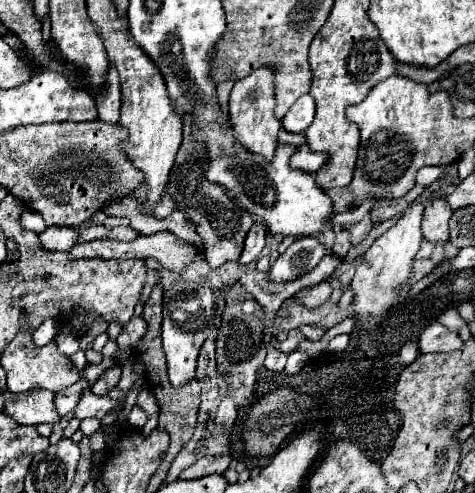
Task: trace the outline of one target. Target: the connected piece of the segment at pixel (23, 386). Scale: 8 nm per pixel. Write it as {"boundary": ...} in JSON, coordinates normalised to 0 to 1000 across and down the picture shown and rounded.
{"boundary":[[[55,665],[46,673],[38,673],[38,682],[8,710],[4,746],[13,751],[13,763],[17,763],[17,791],[38,795],[38,799],[72,787],[72,783],[122,795],[139,783],[156,779],[168,767],[168,755],[147,738],[143,722],[122,714],[114,690],[105,698],[97,698],[93,706],[76,706],[67,694],[67,677]]]}

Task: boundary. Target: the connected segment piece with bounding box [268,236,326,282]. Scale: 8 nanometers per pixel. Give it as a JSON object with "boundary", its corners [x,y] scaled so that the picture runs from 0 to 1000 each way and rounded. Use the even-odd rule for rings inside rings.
{"boundary":[[[627,483],[619,495],[589,515],[589,523],[573,535],[564,564],[573,572],[611,572],[640,556],[648,556],[686,515],[686,503],[665,483]]]}

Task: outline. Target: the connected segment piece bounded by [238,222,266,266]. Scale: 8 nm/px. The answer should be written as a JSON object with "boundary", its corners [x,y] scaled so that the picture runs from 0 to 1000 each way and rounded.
{"boundary":[[[539,450],[522,479],[518,479],[518,491],[514,491],[514,507],[509,507],[509,519],[501,523],[501,531],[509,540],[522,540],[526,531],[543,527],[543,519],[552,515],[556,507],[556,495],[560,495],[560,458],[552,450]]]}

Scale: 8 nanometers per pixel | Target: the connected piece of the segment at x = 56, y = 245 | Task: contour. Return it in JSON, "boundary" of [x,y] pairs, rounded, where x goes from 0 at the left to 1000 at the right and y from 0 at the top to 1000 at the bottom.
{"boundary":[[[101,458],[93,471],[80,475],[84,499],[93,507],[147,507],[164,491],[164,467],[143,458]]]}

